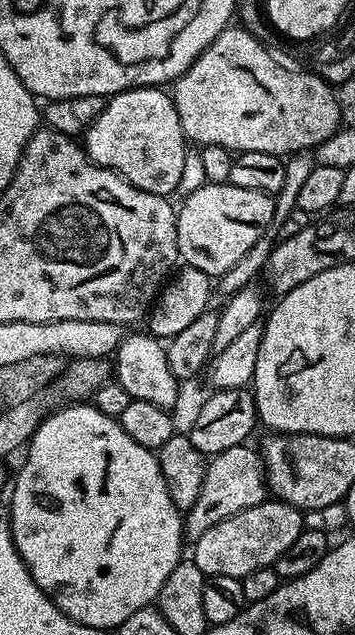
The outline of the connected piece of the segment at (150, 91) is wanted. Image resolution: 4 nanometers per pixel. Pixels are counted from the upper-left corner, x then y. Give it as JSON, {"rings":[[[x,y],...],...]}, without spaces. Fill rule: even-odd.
{"rings":[[[144,85],[114,93],[106,100],[105,110],[83,134],[83,148],[93,164],[120,173],[136,189],[169,197],[177,193],[183,175],[187,138],[172,96],[164,88]]]}

